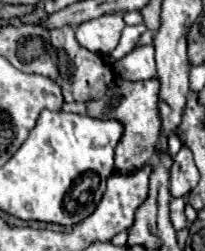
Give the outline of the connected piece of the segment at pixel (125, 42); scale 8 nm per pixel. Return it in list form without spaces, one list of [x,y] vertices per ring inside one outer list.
[[[144,25],[124,27],[122,37],[120,37],[120,43],[118,43],[118,47],[110,53],[110,57],[114,57],[114,59],[118,61],[118,59],[122,59],[124,55],[128,55],[128,53],[138,45],[138,39],[140,39],[140,35],[142,35],[144,31],[146,31],[146,27],[144,27]]]

